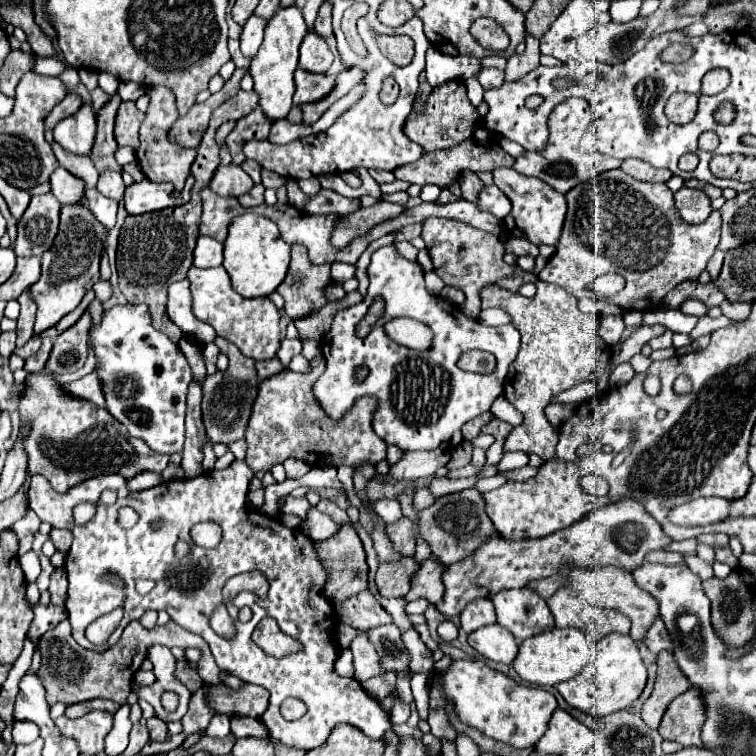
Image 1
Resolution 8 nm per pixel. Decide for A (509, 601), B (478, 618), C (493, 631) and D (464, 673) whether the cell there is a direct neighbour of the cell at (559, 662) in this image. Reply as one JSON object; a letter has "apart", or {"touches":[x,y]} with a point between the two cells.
{"A":{"touches":[536,634]},"B":"apart","C":{"touches":[517,651]},"D":{"touches":[538,686]}}

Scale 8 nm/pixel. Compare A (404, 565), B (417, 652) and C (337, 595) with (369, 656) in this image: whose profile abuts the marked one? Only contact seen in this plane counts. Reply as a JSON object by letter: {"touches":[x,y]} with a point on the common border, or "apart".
{"A":"apart","B":"apart","C":"apart"}

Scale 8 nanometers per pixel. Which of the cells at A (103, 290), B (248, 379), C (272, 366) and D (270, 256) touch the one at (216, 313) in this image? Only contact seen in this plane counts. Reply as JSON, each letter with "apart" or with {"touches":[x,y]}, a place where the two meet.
{"A":"apart","B":{"touches":[236,347]},"C":{"touches":[266,359]},"D":{"touches":[237,291]}}

